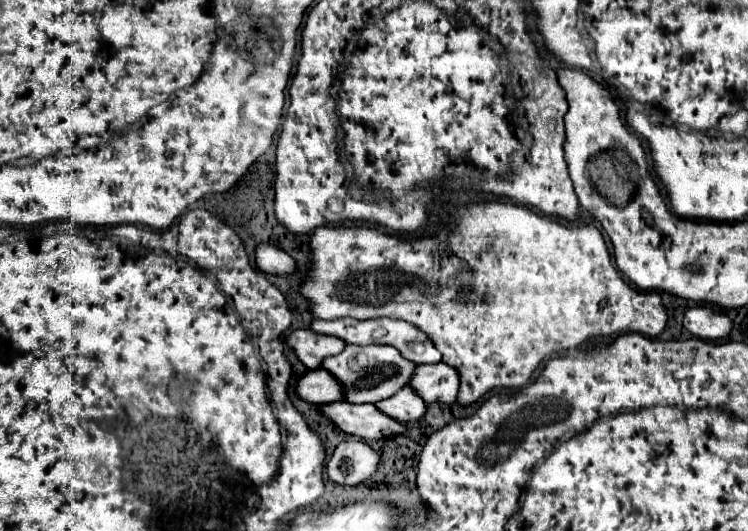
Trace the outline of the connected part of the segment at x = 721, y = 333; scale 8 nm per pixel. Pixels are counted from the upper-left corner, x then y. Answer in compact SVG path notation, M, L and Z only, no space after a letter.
M699 304L690 307L684 315L684 327L698 339L722 339L730 333L732 323L726 315Z

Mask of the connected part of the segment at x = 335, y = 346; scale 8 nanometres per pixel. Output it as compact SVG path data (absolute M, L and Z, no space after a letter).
M296 329L286 337L286 343L296 351L298 359L308 367L308 369L318 369L322 367L322 361L326 357L334 357L342 353L346 347L346 341L340 337L332 335L320 335L314 333L312 329Z

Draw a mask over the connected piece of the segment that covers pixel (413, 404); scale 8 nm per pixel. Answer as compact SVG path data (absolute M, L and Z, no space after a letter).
M404 387L396 395L384 399L384 401L378 401L376 405L380 411L384 411L386 415L390 415L402 423L420 419L426 413L426 401L412 387Z

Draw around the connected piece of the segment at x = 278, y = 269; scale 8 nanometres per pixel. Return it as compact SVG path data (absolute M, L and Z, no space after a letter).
M260 245L256 249L256 265L260 271L270 273L270 275L294 275L296 273L296 261L288 253L272 245Z

